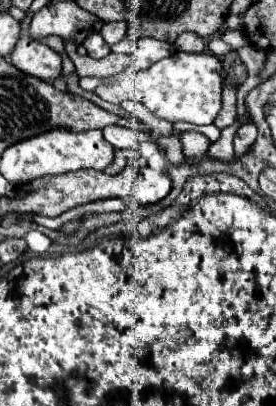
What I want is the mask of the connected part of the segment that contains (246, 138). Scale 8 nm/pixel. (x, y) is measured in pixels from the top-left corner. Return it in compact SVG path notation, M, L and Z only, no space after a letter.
M242 123L234 138L234 159L245 153L245 150L255 142L257 135L257 128L253 123Z

